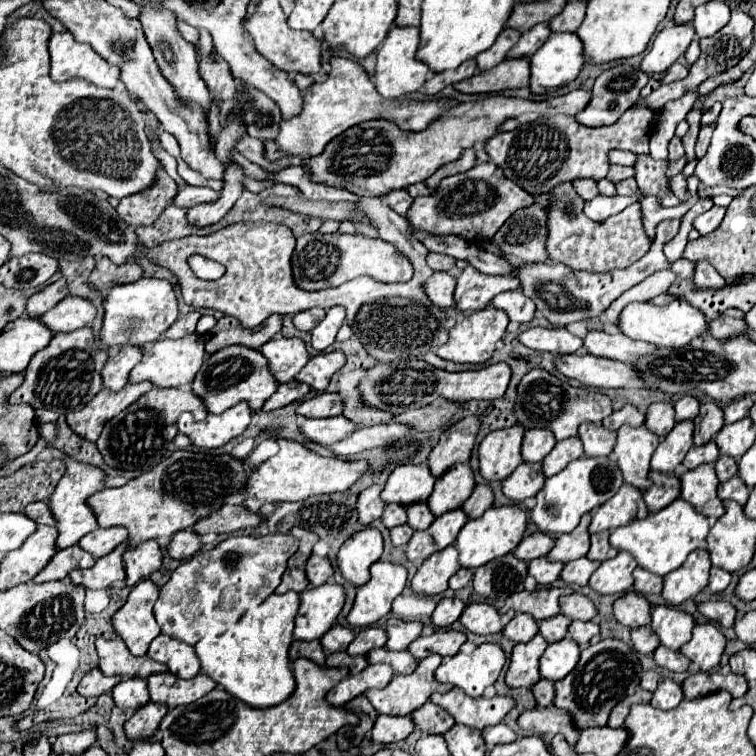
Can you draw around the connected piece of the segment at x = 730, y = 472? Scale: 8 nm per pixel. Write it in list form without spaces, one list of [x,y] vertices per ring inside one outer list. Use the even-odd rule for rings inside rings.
[[[718,457],[718,461],[714,463],[714,469],[716,469],[716,475],[718,475],[718,481],[728,481],[736,475],[738,471],[738,463],[730,457]]]

